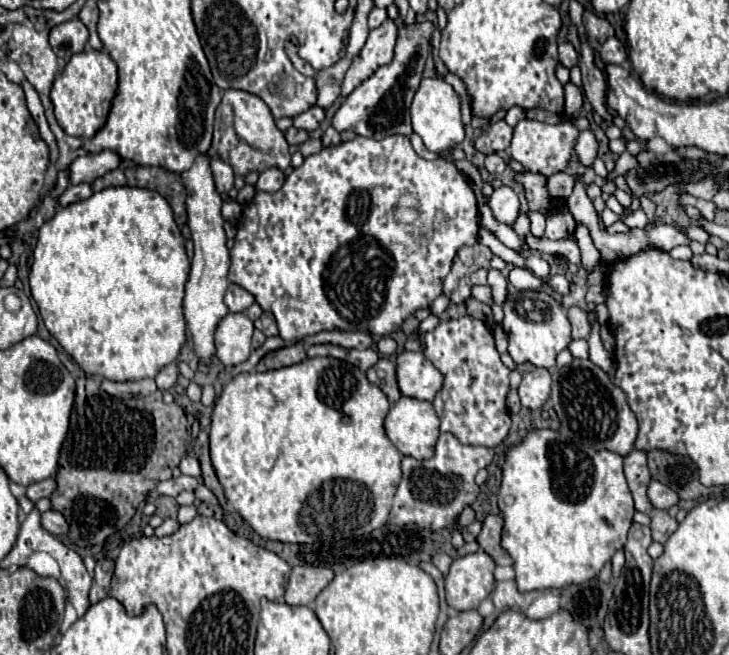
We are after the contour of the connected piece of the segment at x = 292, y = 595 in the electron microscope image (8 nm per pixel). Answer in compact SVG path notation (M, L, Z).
M314 565L292 567L284 601L288 605L312 605L318 593L332 581L332 577L334 573L326 567Z

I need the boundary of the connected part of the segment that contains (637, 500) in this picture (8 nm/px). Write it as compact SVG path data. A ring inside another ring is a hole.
M630 451L624 457L624 475L630 487L630 493L634 497L634 507L636 511L648 513L652 509L648 497L646 497L646 487L650 483L650 471L646 467L646 453L642 451Z

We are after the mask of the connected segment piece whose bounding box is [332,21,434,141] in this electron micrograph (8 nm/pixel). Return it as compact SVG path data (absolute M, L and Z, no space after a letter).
M424 21L416 25L404 27L402 23L398 25L400 35L396 43L396 55L390 65L380 67L370 79L360 83L340 105L340 109L332 117L332 127L336 131L354 131L356 135L362 137L372 137L376 141L390 137L390 135L412 135L412 125L410 125L410 103L412 97L420 85L424 63L430 51L430 35L434 31L434 25Z

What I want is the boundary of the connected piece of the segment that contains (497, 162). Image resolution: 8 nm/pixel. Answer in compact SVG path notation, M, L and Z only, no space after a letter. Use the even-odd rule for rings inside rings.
M492 153L492 155L486 157L486 169L490 173L502 173L506 169L506 163L504 163L504 159L498 153Z

